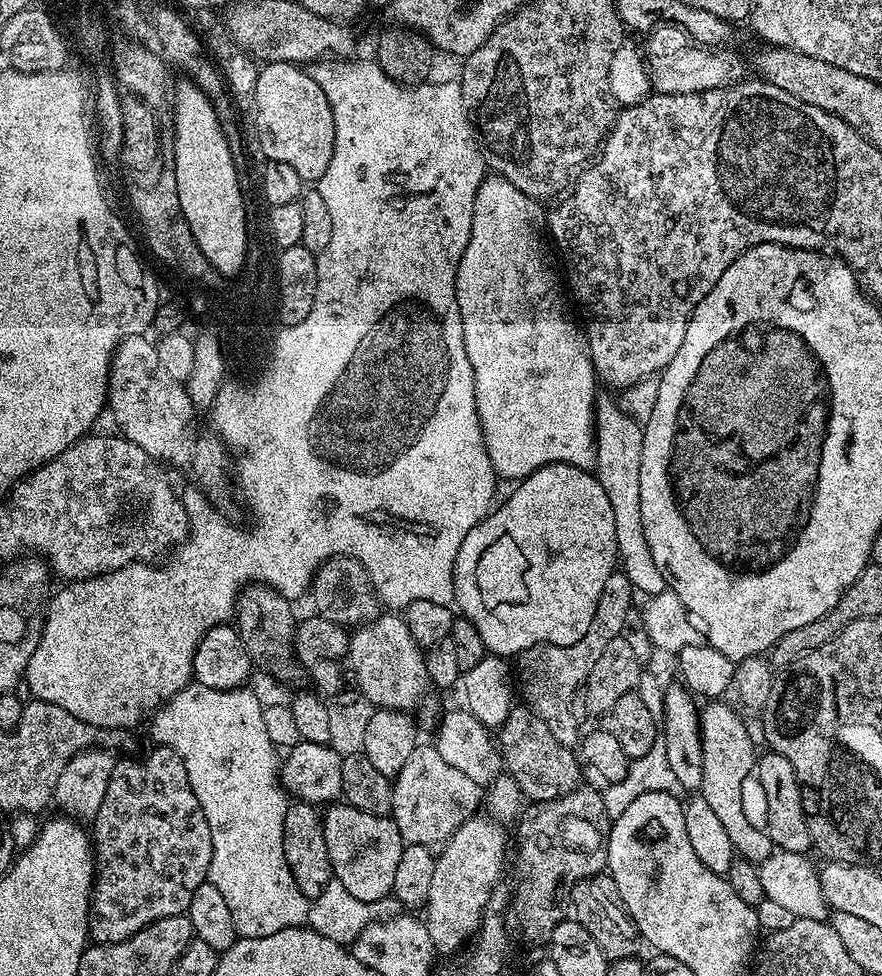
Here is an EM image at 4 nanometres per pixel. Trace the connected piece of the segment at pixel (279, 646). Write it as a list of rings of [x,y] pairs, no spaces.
[[[250,584],[246,588],[240,589],[240,597],[236,599],[236,614],[234,617],[234,627],[240,633],[242,642],[250,654],[253,665],[257,669],[265,668],[276,680],[281,680],[284,684],[296,684],[300,679],[305,679],[306,668],[296,659],[296,626],[298,616],[292,613],[293,601],[287,600],[282,594],[278,594],[267,584]]]

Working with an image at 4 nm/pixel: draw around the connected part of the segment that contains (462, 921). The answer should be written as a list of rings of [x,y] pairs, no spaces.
[[[477,814],[465,819],[456,833],[444,841],[436,856],[434,878],[430,881],[430,898],[426,905],[426,923],[430,930],[430,942],[441,957],[456,952],[467,945],[480,929],[490,894],[501,883],[500,871],[504,868],[504,847],[510,844],[510,836],[496,820]]]

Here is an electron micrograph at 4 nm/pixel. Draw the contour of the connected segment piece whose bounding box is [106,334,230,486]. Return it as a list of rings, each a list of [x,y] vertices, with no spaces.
[[[147,335],[128,336],[116,348],[108,371],[107,411],[116,419],[119,435],[142,446],[153,460],[172,460],[176,468],[185,468],[195,483],[220,484],[224,480],[224,467],[229,467],[230,453],[219,435],[199,436],[192,423],[198,416],[192,406],[187,387],[181,381],[170,378],[158,362],[158,350]]]

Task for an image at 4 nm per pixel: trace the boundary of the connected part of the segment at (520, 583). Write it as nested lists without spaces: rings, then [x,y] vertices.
[[[547,464],[534,470],[534,474],[519,481],[513,488],[516,489],[501,504],[499,501],[498,506],[493,507],[485,520],[478,522],[478,526],[474,526],[474,530],[470,530],[466,538],[462,538],[462,546],[454,562],[454,590],[456,591],[454,604],[455,607],[460,607],[459,615],[463,619],[474,622],[478,634],[482,634],[485,649],[491,655],[505,658],[516,658],[520,652],[535,644],[570,646],[571,643],[578,642],[582,634],[586,634],[590,622],[593,621],[606,580],[618,568],[616,539],[614,538],[614,510],[610,506],[608,490],[601,486],[599,479],[589,469],[569,464]]]

